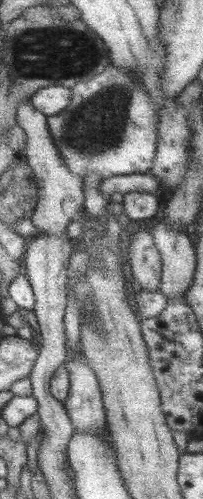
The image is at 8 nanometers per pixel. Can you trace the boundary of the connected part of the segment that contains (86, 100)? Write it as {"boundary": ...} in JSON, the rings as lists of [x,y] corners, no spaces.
{"boundary":[[[110,65],[106,68],[101,74],[95,75],[94,79],[90,81],[83,82],[79,81],[76,86],[72,88],[72,103],[68,105],[60,115],[64,117],[66,123],[63,127],[50,127],[50,131],[54,131],[54,143],[57,144],[59,151],[62,154],[62,157],[65,159],[65,162],[68,163],[70,171],[73,171],[74,175],[86,177],[88,173],[96,173],[102,178],[109,178],[110,176],[117,175],[130,175],[130,174],[143,174],[146,171],[153,169],[153,161],[156,157],[158,151],[158,134],[157,134],[157,123],[160,123],[160,111],[162,111],[162,104],[156,104],[154,102],[153,95],[150,95],[147,89],[143,86],[143,83],[127,69],[119,67],[119,65]]]}

